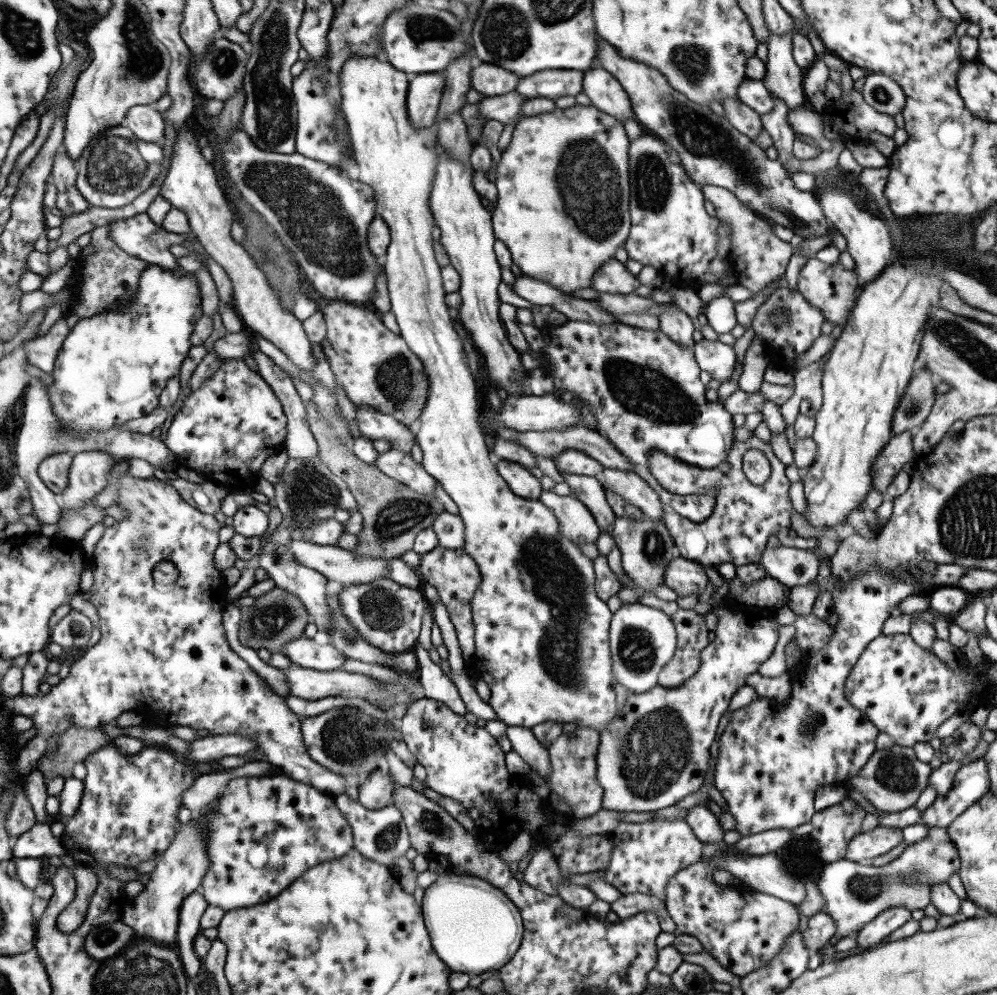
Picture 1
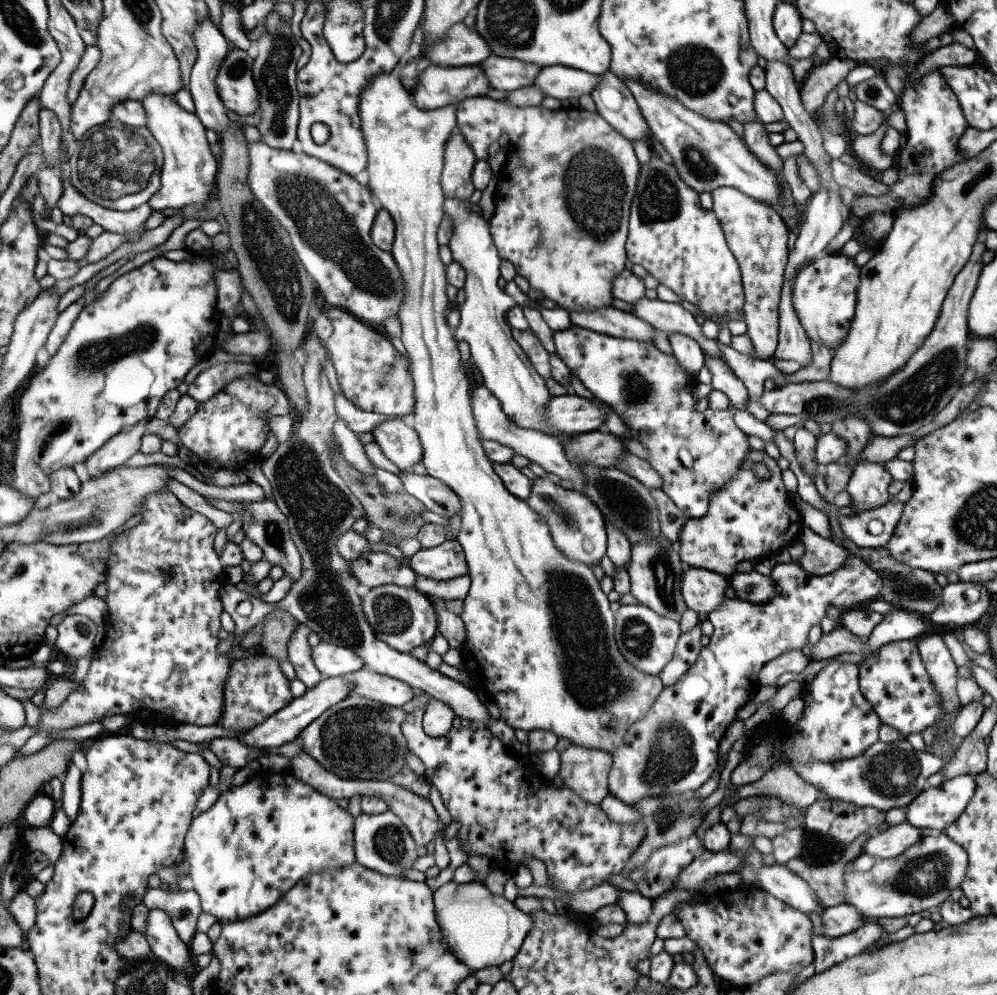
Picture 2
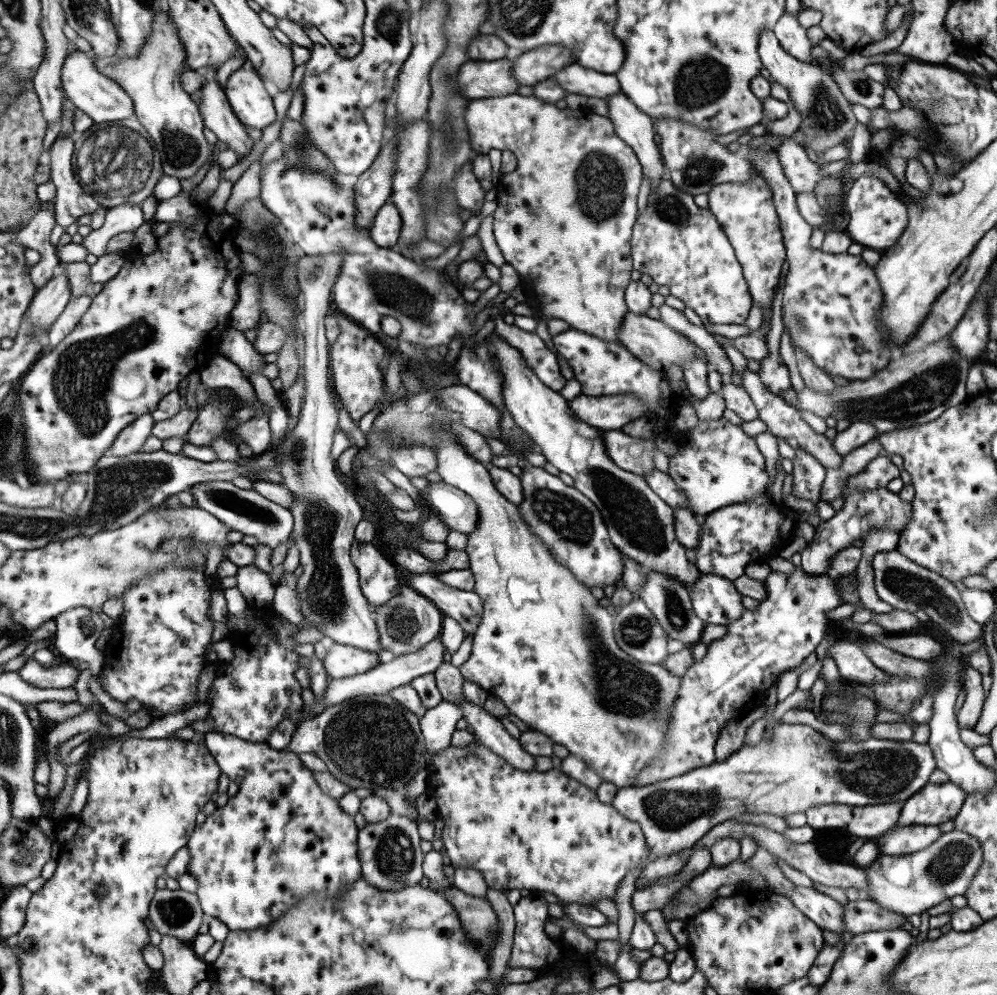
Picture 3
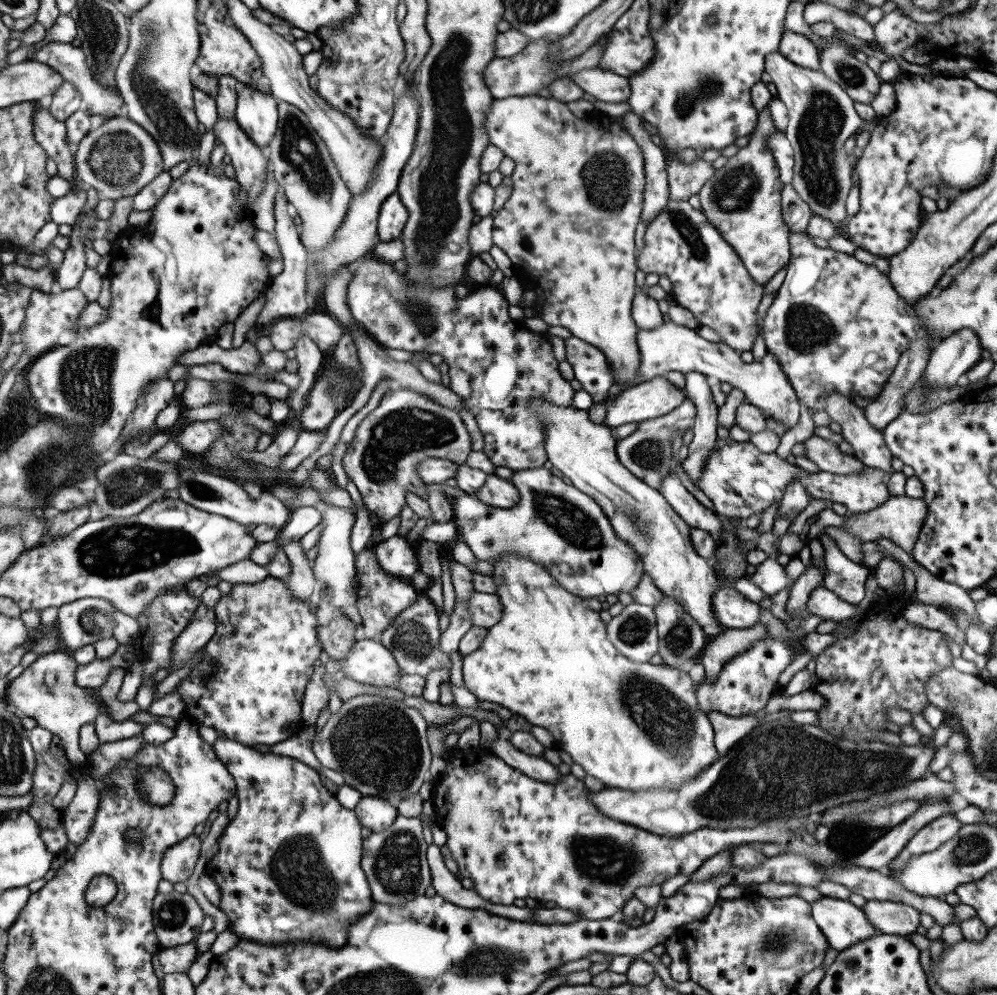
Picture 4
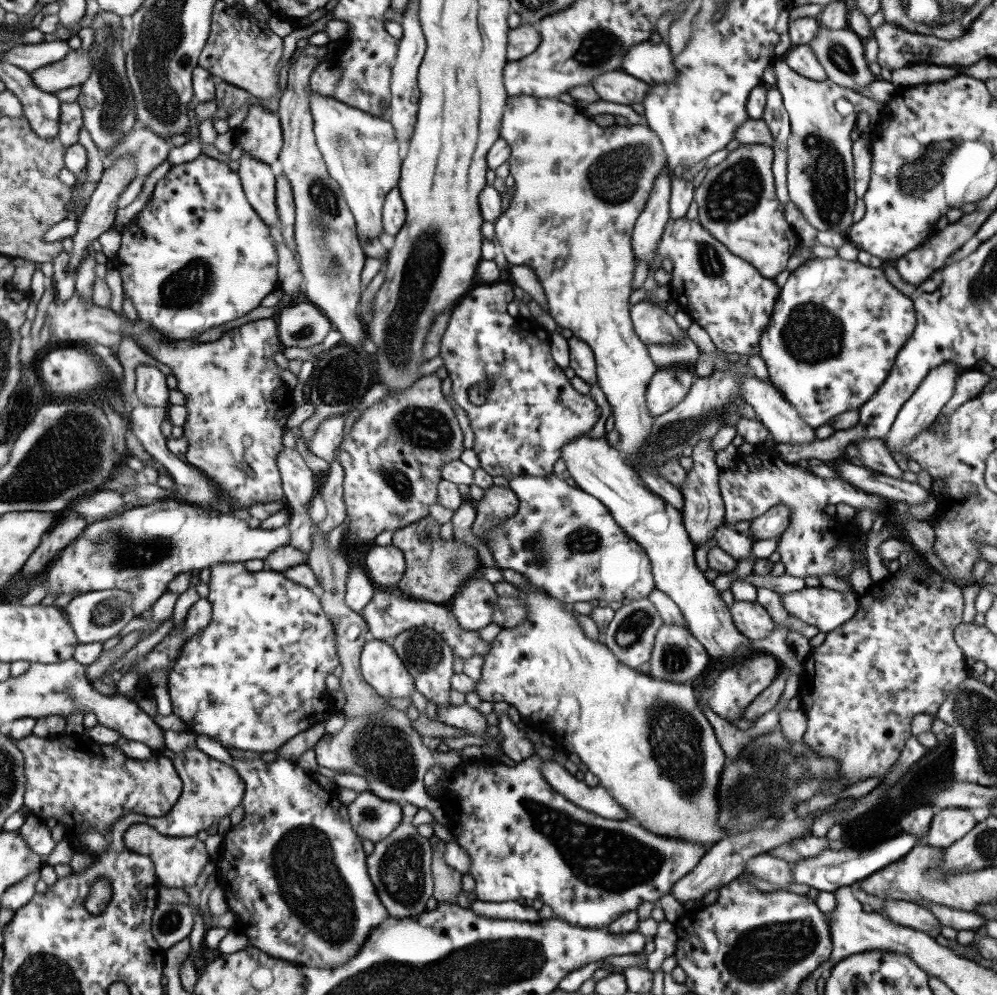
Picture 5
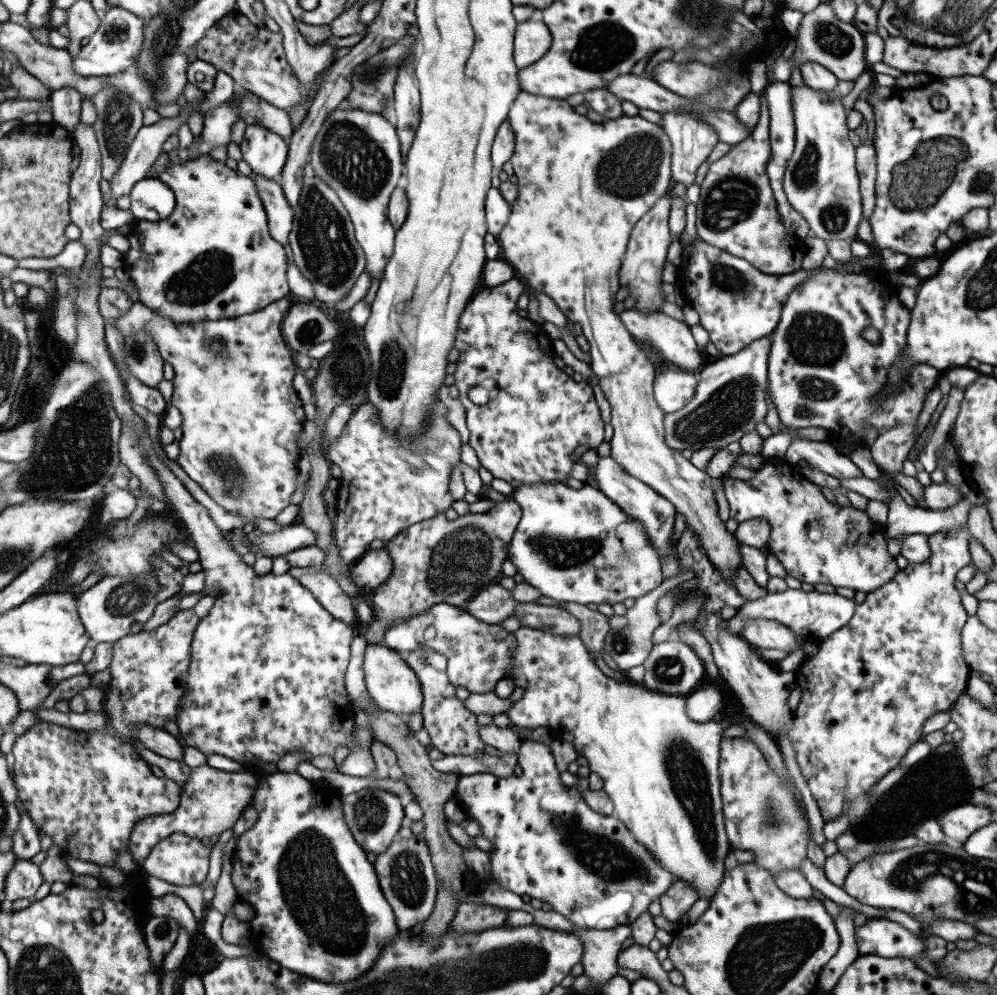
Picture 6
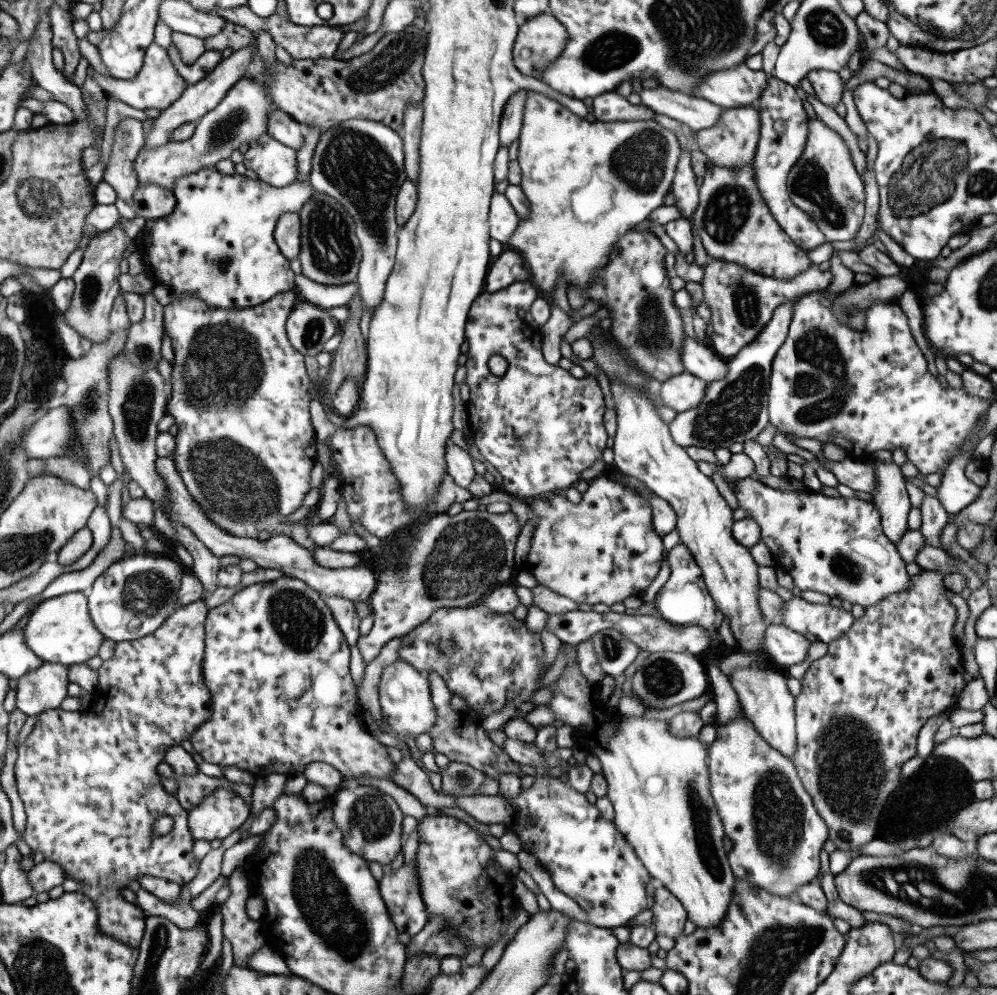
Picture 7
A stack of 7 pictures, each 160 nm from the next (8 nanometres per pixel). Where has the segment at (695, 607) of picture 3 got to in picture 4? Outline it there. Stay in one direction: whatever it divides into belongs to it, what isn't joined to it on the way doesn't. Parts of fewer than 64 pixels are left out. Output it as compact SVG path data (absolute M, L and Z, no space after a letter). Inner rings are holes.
M724 583L716 588L712 596L712 611L725 629L748 629L758 622L760 606L747 600L737 589Z

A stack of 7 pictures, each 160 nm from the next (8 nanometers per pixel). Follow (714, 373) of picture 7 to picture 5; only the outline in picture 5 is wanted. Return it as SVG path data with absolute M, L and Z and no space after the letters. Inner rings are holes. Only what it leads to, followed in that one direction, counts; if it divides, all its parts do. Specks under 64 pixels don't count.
M642 300L630 306L630 319L637 338L646 345L668 346L686 336L672 316L647 301Z

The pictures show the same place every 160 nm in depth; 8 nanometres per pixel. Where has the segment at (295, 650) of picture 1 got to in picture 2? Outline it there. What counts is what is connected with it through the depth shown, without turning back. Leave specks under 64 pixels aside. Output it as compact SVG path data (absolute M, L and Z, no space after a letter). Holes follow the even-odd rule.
M323 641L310 647L310 656L313 666L324 677L341 677L348 672L355 672L364 668L359 656L352 650L338 647Z

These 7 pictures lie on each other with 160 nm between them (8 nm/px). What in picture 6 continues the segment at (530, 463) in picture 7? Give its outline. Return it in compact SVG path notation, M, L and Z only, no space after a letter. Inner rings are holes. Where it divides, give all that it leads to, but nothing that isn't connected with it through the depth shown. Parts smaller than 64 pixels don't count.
M517 279L503 282L499 286L481 286L460 314L456 328L453 347L459 351L455 362L453 378L459 391L459 402L465 410L465 425L468 430L469 442L480 466L493 477L505 480L513 489L522 484L535 482L565 482L573 468L574 462L569 455L578 446L596 449L603 441L603 425L600 412L592 394L592 388L584 381L574 382L562 369L551 364L551 358L537 350L537 338L523 328L524 317L517 315L517 298L528 293L527 286ZM485 380L495 381L497 396L485 404L473 404L468 400L467 393L474 386Z

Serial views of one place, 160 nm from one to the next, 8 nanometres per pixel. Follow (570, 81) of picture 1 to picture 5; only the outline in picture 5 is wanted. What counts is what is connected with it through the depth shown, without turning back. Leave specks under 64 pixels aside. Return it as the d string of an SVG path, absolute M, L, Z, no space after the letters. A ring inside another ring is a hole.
M617 70L596 76L591 86L599 92L600 100L626 105L641 103L650 91L646 82Z

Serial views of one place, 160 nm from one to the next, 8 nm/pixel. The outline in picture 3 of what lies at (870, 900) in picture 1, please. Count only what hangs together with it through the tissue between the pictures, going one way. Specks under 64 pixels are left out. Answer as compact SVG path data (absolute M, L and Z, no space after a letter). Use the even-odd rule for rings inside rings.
M952 829L940 835L923 850L900 856L878 855L865 870L867 895L865 900L881 908L902 914L920 914L953 896L960 896L969 887L971 879L981 867L981 843L966 832Z

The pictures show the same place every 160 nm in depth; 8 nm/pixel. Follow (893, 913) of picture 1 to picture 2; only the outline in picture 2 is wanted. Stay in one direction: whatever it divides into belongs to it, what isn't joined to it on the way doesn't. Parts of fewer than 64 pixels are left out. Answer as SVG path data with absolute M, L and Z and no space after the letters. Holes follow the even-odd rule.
M865 923L861 927L858 927L854 932L836 937L825 938L825 936L815 935L811 933L811 948L813 951L813 968L814 974L819 974L832 966L835 966L839 962L843 962L847 958L851 958L857 954L860 954L864 948L873 944L879 938L883 936L883 929L877 925L877 923Z

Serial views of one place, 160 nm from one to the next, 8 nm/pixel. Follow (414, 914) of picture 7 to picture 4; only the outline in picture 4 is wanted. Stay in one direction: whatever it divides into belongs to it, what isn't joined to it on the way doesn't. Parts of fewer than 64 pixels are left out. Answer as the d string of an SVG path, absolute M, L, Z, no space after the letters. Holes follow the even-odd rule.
M396 815L395 820L385 830L372 832L362 840L360 868L367 879L373 902L403 905L419 896L424 896L425 889L431 885L431 876L426 861L426 844L421 835L422 825L419 817L405 818Z

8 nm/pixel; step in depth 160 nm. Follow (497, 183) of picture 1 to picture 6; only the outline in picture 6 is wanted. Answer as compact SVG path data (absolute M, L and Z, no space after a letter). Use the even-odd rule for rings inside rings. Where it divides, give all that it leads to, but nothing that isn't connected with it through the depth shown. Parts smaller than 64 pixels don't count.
M521 90L511 103L506 120L514 134L514 149L509 161L512 164L513 174L517 178L516 186L518 191L517 198L510 203L510 213L507 222L498 235L498 239L501 243L500 252L503 254L502 258L512 266L513 270L517 270L517 272L525 277L527 286L548 296L556 304L556 308L559 308L566 318L569 318L571 322L575 322L575 324L581 326L581 334L586 338L590 346L588 350L591 361L589 368L595 378L597 378L597 384L599 384L599 388L601 392L603 392L605 400L607 400L611 408L611 420L609 425L613 427L613 434L611 440L608 442L611 446L610 458L615 460L629 476L633 476L633 478L640 480L643 484L652 488L659 496L663 496L665 500L668 500L674 506L675 513L679 513L685 519L685 527L687 527L698 540L698 543L702 546L702 550L705 551L705 556L709 559L709 562L714 566L718 574L721 575L724 583L732 586L732 576L734 572L742 566L742 560L734 535L730 535L727 532L724 523L721 522L719 516L717 516L718 508L711 484L712 478L709 478L709 475L705 474L705 471L695 468L693 464L690 464L689 460L683 458L679 451L668 448L665 442L663 442L664 414L657 407L652 396L652 383L655 377L655 368L651 360L647 357L647 354L637 346L637 342L633 341L634 337L631 337L631 334L625 330L622 322L619 320L618 314L612 309L615 303L613 300L614 294L620 287L617 280L617 269L621 264L621 259L624 255L631 229L657 200L666 194L665 192L667 192L667 188L669 188L669 182L671 182L670 140L659 126L659 123L653 120L645 120L641 115L626 116L622 114L615 120L606 119L603 124L593 124L586 116L579 114L575 108L570 106L565 99L537 96L533 93Z

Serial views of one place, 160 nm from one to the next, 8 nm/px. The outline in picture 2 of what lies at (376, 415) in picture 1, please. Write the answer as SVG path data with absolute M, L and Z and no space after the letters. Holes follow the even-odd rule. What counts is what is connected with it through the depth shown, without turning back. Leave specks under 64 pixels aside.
M400 419L387 420L377 425L371 431L373 441L381 449L383 455L387 460L391 461L399 470L411 471L411 467L421 461L421 446L418 440L417 433L415 433L409 426Z

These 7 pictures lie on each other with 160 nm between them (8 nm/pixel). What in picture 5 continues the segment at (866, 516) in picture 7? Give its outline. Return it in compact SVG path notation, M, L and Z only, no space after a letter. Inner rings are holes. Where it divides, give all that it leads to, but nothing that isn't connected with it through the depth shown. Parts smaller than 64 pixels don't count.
M750 453L747 455L737 455L733 468L720 469L718 474L718 489L724 502L723 521L726 525L733 527L737 522L751 521L761 516L771 507L784 504L789 510L789 522L785 531L779 536L779 542L776 544L776 550L779 553L781 564L784 566L784 572L795 578L805 578L805 576L833 576L844 578L848 576L854 567L854 560L847 545L843 543L845 536L836 534L834 531L841 526L834 516L827 516L823 508L827 504L848 504L855 510L862 508L870 510L885 510L888 508L888 501L879 494L869 494L841 478L821 478L811 472L805 472L795 464L785 463L779 456L757 455Z

